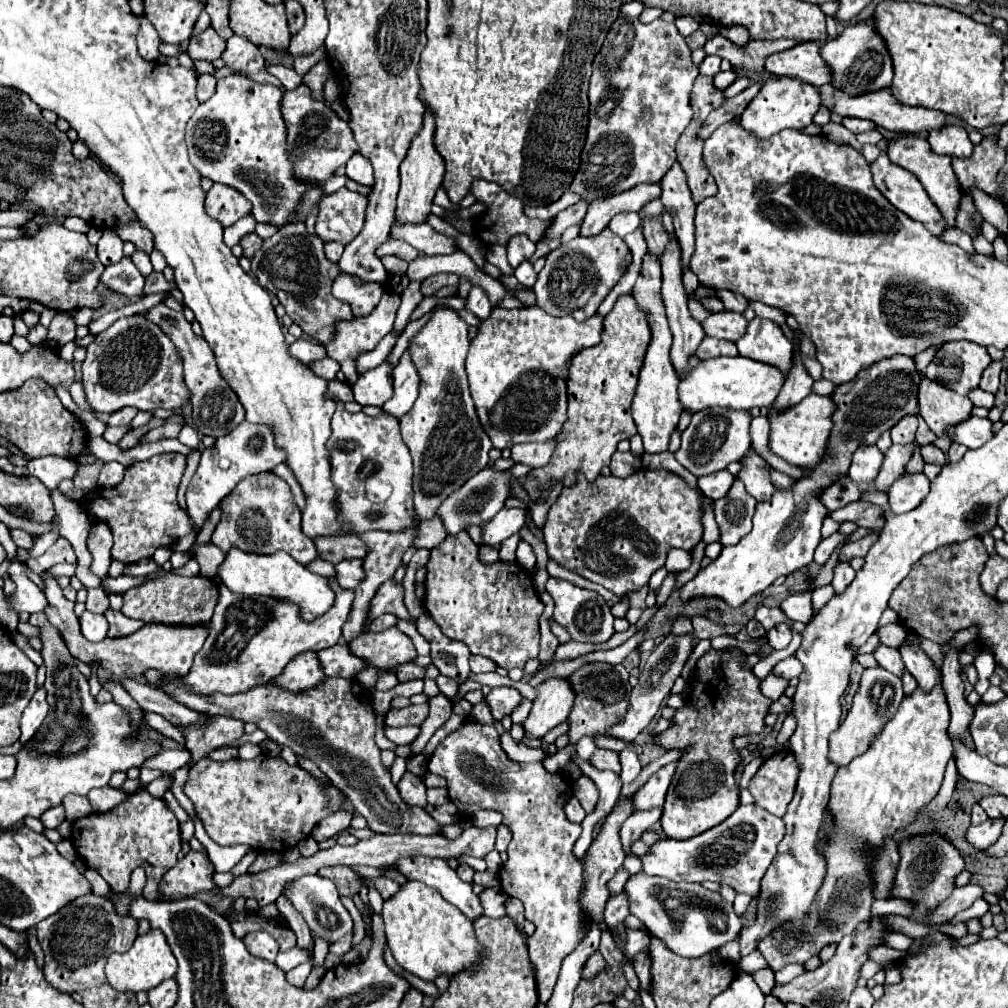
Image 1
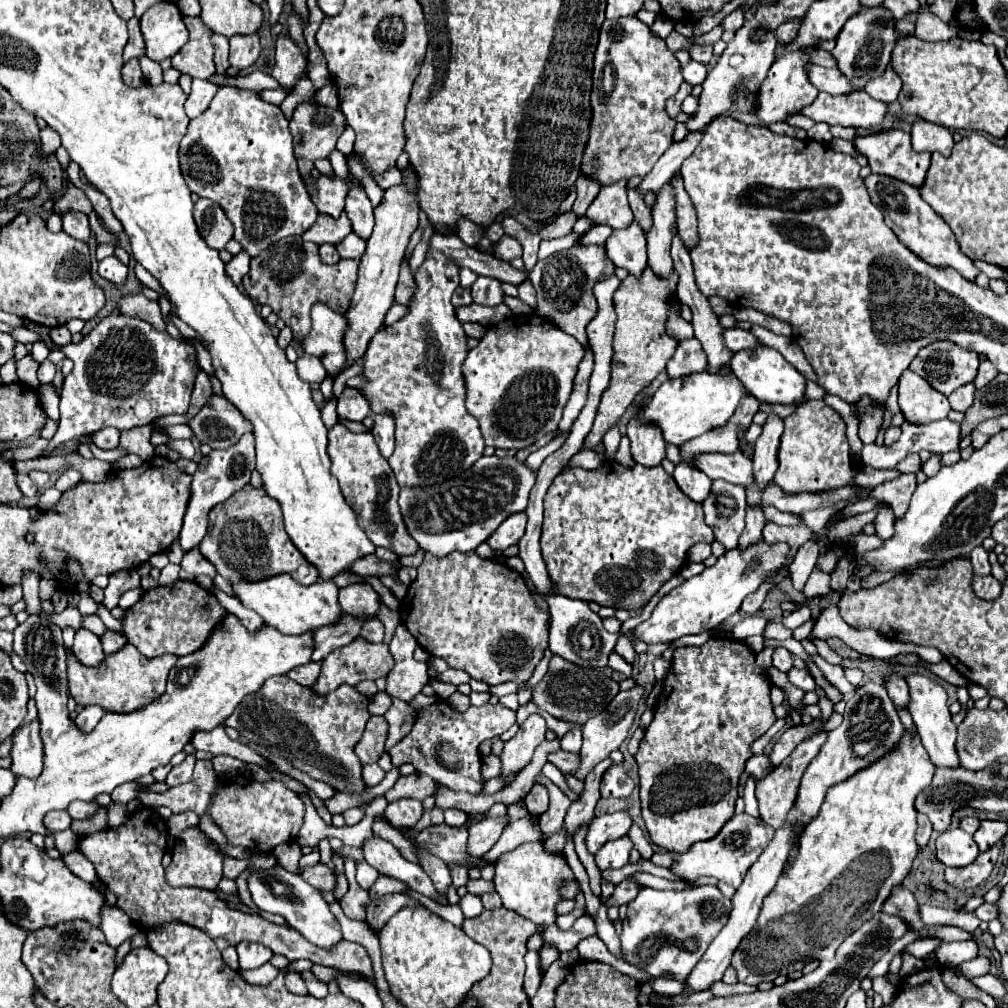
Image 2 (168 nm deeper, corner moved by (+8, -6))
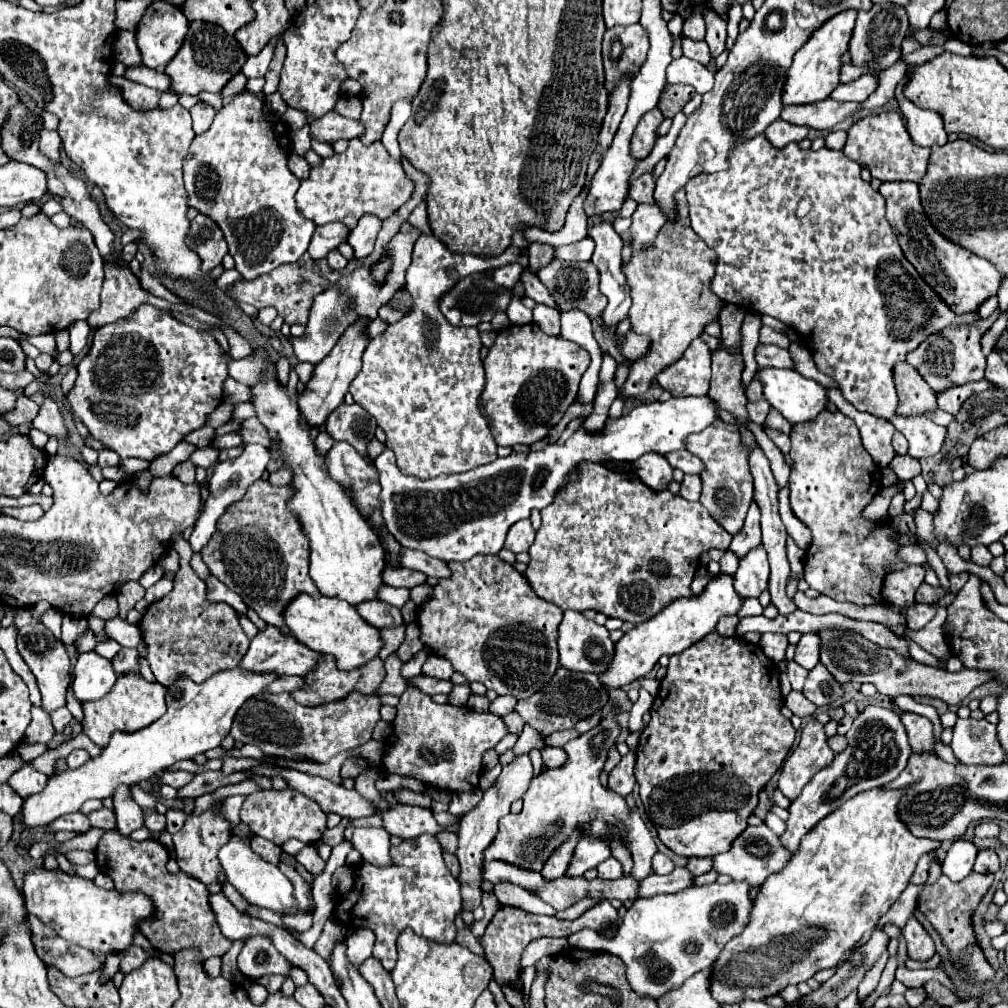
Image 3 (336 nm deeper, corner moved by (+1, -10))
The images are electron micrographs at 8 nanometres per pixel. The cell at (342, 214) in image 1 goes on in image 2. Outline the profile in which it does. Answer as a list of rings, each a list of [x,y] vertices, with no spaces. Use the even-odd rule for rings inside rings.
[[[320,214],[318,220],[312,224],[310,230],[302,234],[304,240],[314,244],[338,244],[342,238],[346,238],[352,232],[352,222],[348,222],[348,216],[342,214],[338,220],[334,220],[328,214]]]

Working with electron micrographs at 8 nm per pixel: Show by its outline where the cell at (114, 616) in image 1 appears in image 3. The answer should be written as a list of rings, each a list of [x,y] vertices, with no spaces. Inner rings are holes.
[[[121,648],[115,658],[113,658],[113,670],[117,674],[127,674],[127,672],[137,672],[139,670],[139,652],[137,648]]]

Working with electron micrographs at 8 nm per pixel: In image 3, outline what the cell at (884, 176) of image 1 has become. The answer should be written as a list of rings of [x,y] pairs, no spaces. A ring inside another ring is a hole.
[[[883,182],[879,188],[881,196],[887,202],[887,220],[891,228],[895,230],[899,244],[903,248],[903,254],[907,260],[917,268],[917,272],[927,280],[927,284],[951,306],[951,310],[963,314],[977,310],[981,302],[985,302],[989,296],[997,294],[1001,274],[987,262],[985,258],[979,258],[971,250],[951,242],[941,232],[933,228],[929,218],[923,212],[921,198],[919,198],[919,184],[915,182]]]

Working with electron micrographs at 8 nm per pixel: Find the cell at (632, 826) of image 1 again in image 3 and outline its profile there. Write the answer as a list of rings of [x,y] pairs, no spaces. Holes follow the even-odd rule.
[[[607,858],[605,862],[601,862],[599,866],[597,866],[597,870],[599,870],[599,878],[621,878],[623,876],[623,866],[621,866],[621,862],[617,860],[617,858]]]

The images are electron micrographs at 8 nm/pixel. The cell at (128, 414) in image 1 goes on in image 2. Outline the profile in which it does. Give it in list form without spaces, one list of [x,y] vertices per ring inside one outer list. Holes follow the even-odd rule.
[[[106,428],[102,432],[96,432],[92,436],[94,444],[100,448],[100,450],[114,450],[118,446],[118,440],[120,440],[120,432],[116,432],[116,428]]]

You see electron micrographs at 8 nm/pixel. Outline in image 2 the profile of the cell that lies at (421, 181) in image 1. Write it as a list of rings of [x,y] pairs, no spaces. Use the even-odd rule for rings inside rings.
[[[406,168],[402,172],[404,182],[400,186],[392,186],[384,192],[384,200],[380,206],[374,208],[376,226],[372,236],[366,242],[366,252],[360,262],[358,270],[358,282],[356,290],[352,294],[350,306],[346,310],[348,318],[348,330],[344,334],[344,348],[348,350],[348,366],[352,366],[358,358],[364,356],[370,338],[380,330],[384,314],[392,306],[394,300],[394,288],[398,280],[398,268],[404,258],[406,246],[410,242],[412,232],[418,228],[418,200],[416,200],[416,174],[412,168]]]

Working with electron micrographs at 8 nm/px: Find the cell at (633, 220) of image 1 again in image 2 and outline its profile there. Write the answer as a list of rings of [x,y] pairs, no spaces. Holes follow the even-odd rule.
[[[600,224],[600,226],[594,226],[590,228],[582,240],[580,240],[580,246],[590,246],[590,244],[604,244],[606,238],[612,234],[612,228],[606,226],[606,224]]]

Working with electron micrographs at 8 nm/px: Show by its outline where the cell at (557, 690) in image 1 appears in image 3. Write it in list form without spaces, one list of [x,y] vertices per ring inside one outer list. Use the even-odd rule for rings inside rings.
[[[529,752],[519,754],[513,758],[513,762],[509,766],[505,766],[499,774],[499,778],[495,780],[495,784],[485,792],[483,800],[461,818],[459,824],[459,850],[457,850],[457,858],[461,864],[461,894],[463,894],[463,908],[465,910],[475,910],[481,904],[481,864],[483,864],[483,850],[491,844],[491,840],[497,834],[497,822],[501,816],[509,814],[509,806],[513,800],[521,798],[533,778],[533,764],[529,758]]]

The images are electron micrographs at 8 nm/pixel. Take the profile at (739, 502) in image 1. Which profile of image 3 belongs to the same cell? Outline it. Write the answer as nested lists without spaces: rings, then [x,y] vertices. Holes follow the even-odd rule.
[[[715,422],[715,426],[709,426],[699,434],[691,434],[691,438],[687,438],[687,450],[707,464],[707,472],[703,470],[701,474],[703,478],[701,504],[709,510],[713,520],[719,526],[723,526],[731,536],[739,534],[739,530],[743,528],[747,508],[753,500],[753,478],[749,474],[747,450],[743,450],[741,446],[737,426]]]

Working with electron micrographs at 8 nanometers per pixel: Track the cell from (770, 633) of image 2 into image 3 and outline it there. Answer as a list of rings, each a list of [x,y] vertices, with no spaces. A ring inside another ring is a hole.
[[[771,632],[763,634],[763,636],[761,636],[761,642],[759,642],[759,646],[761,646],[763,652],[767,654],[767,658],[771,658],[775,664],[785,658],[787,644],[789,644],[789,642],[787,642],[787,636],[783,636],[783,634],[771,634]]]

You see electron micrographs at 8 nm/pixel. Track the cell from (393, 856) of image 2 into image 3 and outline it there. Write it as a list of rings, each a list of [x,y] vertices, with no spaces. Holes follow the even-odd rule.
[[[355,828],[351,838],[353,848],[363,854],[363,860],[375,866],[393,866],[389,848],[389,834],[385,828]]]

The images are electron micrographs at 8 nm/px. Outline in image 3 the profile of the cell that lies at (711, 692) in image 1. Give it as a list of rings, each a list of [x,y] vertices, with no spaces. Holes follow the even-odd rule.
[[[707,634],[707,638],[703,638],[703,642],[697,642],[695,646],[689,646],[689,650],[683,650],[679,654],[673,654],[667,666],[667,676],[661,680],[661,690],[655,696],[655,702],[651,706],[651,722],[649,726],[643,728],[641,738],[639,738],[639,746],[637,746],[637,766],[635,766],[635,778],[639,782],[641,788],[641,802],[645,806],[645,812],[649,814],[649,820],[653,822],[659,840],[673,850],[679,856],[691,858],[691,856],[715,856],[721,852],[727,852],[731,842],[735,840],[735,836],[739,836],[745,828],[747,828],[747,818],[753,814],[755,806],[757,806],[757,794],[759,790],[771,780],[771,776],[779,770],[781,762],[785,760],[787,752],[793,746],[793,738],[795,738],[795,728],[791,726],[789,718],[785,718],[781,714],[781,690],[779,690],[779,666],[775,662],[771,662],[759,644],[747,644],[741,638],[725,638],[715,634]]]

